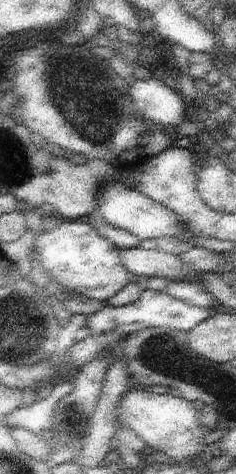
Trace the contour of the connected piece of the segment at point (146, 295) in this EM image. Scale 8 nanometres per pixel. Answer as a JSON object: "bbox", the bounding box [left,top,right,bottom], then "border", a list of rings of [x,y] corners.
{"bbox":[87,288,215,336],"border":[[[143,288],[143,294],[134,303],[127,306],[104,306],[98,313],[87,317],[87,326],[92,334],[103,334],[117,331],[129,336],[132,332],[139,332],[146,328],[171,328],[189,332],[204,320],[215,314],[210,308],[191,306],[179,299],[171,298],[166,292]]]}

